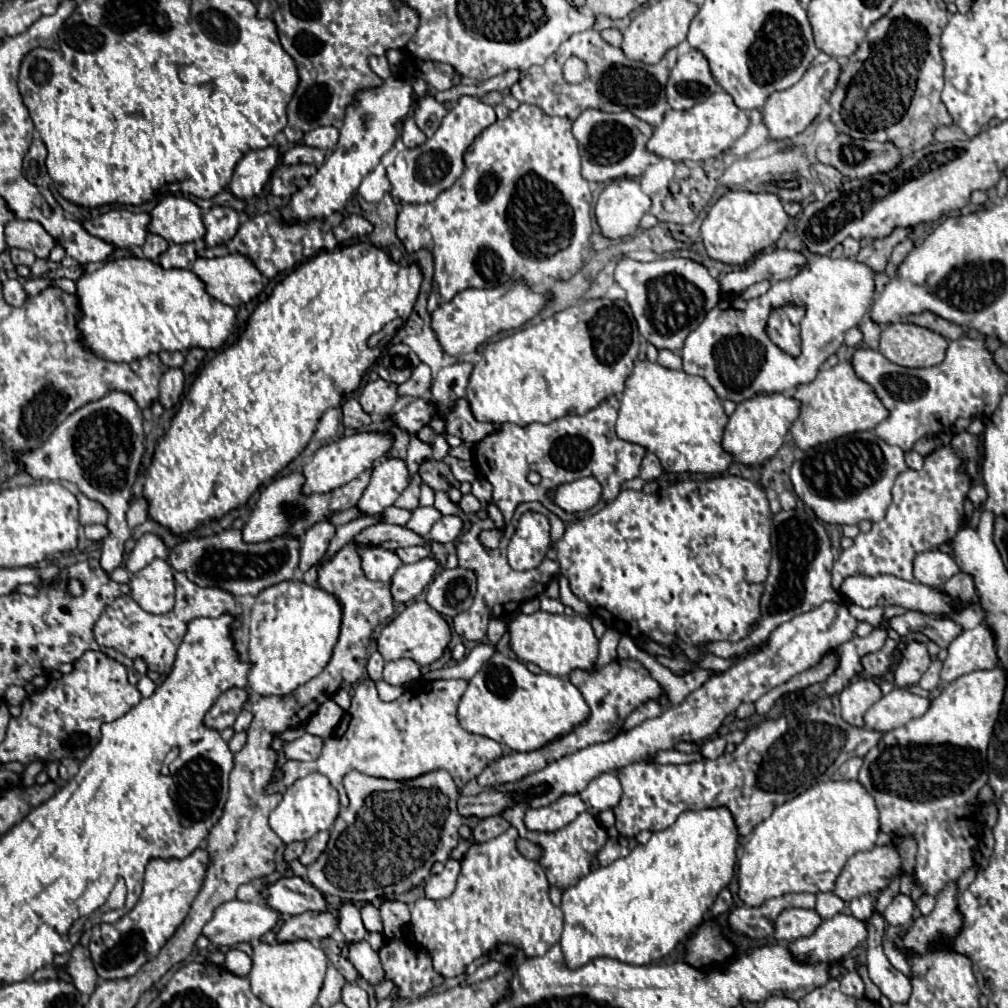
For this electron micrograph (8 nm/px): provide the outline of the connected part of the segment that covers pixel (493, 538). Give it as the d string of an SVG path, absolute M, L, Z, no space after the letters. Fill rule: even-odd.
M493 528L493 530L485 530L485 532L481 532L479 540L483 540L483 546L485 546L485 548L497 548L501 536L503 536L503 532L497 530L497 528Z

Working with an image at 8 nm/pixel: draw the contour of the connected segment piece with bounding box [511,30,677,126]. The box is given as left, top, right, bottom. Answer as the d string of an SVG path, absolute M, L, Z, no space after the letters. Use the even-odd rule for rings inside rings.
M595 30L575 32L557 48L555 56L551 56L543 66L529 68L525 72L525 74L529 74L529 78L521 76L521 80L511 88L511 94L519 102L537 104L549 116L565 116L569 120L575 120L587 108L597 108L597 110L603 110L603 112L629 110L637 118L649 122L651 126L659 126L665 110L669 108L663 88L667 84L671 68L675 66L675 60L677 60L677 48L671 48L661 58L661 62L649 66L649 64L643 64L643 62L629 60L621 52L621 48L609 46L599 36L599 32L595 32ZM572 55L583 58L589 64L589 76L577 86L567 84L563 74L561 74L563 62ZM617 92L619 92L619 102L617 102Z

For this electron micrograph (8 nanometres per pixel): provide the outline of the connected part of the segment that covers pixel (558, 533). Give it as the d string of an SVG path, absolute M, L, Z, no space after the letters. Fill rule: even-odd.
M545 512L545 516L547 516L549 522L551 522L551 536L553 536L555 540L559 540L559 538L563 536L563 532L565 532L565 524L563 524L563 520L557 518L553 512Z

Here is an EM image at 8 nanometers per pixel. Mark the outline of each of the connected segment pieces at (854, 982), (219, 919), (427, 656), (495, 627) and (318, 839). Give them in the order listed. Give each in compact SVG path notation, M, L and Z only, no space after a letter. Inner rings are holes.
M853 970L853 972L845 972L845 974L841 976L839 982L841 982L841 990L843 990L845 994L855 996L857 1000L865 998L865 984L863 984L861 976L857 974L857 970Z
M231 900L221 904L213 918L205 924L203 934L215 946L233 946L239 942L255 942L271 932L279 922L279 914L265 904Z
M411 602L383 628L383 632L377 638L377 646L387 662L399 658L413 658L419 666L429 666L441 658L448 648L449 638L449 624L437 610L433 610L427 602Z
M495 618L495 620L491 620L491 624L489 624L489 630L487 630L487 638L489 638L489 644L491 646L495 646L501 638L503 638L503 634L505 634L505 622L501 620L501 618Z
M319 832L319 834L313 836L311 840L307 840L307 844L305 844L305 852L313 854L313 856L317 858L317 856L325 850L327 840L329 840L329 832Z

